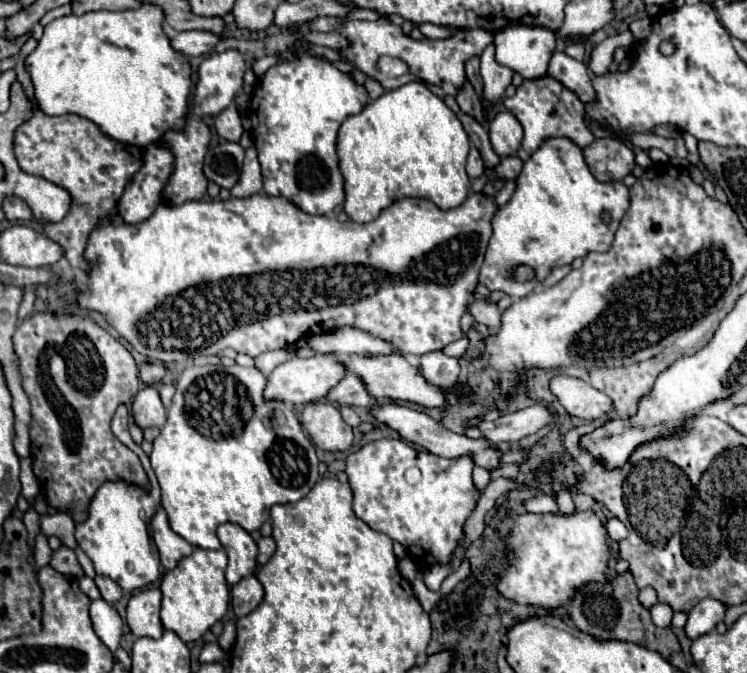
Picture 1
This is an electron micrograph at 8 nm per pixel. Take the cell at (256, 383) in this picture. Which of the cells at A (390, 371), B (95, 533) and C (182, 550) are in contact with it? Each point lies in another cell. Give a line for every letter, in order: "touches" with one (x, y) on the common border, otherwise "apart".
A: apart
B: touches (156, 479)
C: touches (172, 528)

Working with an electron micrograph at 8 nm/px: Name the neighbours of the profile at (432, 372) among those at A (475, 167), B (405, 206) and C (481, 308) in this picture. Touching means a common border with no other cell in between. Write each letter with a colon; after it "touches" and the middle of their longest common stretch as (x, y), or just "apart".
A: apart
B: touches (429, 352)
C: apart

